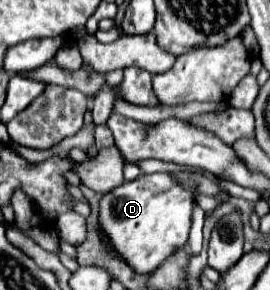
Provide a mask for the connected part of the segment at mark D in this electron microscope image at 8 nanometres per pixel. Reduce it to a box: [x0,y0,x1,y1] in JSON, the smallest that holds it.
[99,172,195,274]

